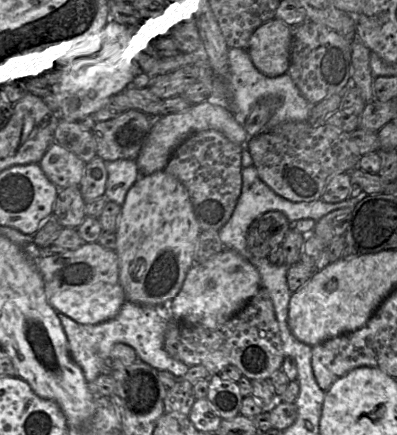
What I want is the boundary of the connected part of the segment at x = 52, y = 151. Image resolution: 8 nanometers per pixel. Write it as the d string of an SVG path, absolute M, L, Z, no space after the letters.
M54 139L40 157L40 165L48 179L59 189L79 187L85 167L80 158Z

